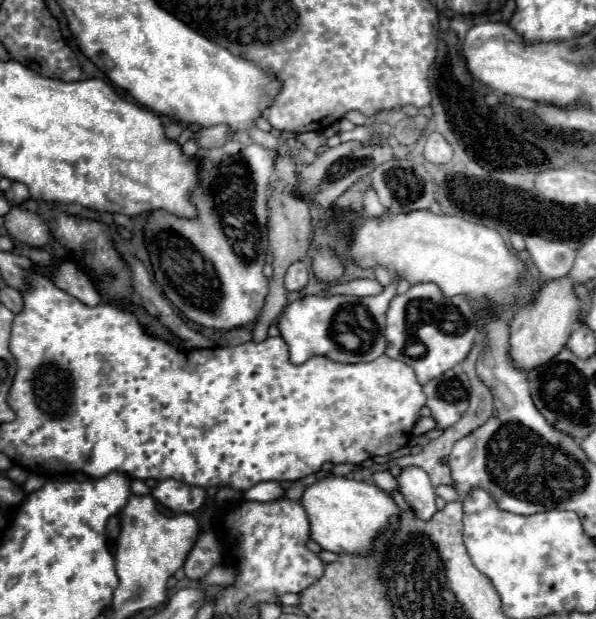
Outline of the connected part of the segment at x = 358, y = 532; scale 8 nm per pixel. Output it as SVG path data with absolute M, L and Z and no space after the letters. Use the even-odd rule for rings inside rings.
M328 476L322 482L314 482L312 486L308 486L304 490L302 506L306 508L306 514L310 520L312 540L318 542L322 546L322 550L330 550L336 554L368 552L368 548L372 548L372 540L376 540L376 536L380 536L380 532L396 532L396 524L400 524L400 508L390 494L376 488L376 484L372 484L372 482L358 482L358 480L348 480L348 478L340 478L340 476L338 478Z

